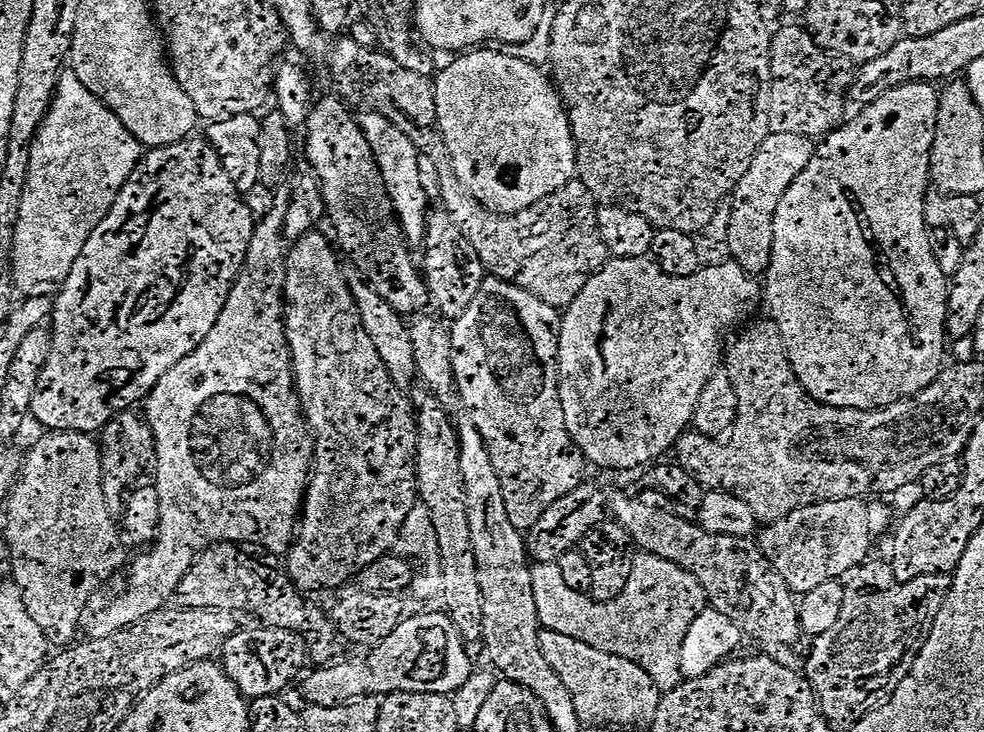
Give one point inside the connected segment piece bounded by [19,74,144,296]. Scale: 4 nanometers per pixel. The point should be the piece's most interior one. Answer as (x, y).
(88, 153)

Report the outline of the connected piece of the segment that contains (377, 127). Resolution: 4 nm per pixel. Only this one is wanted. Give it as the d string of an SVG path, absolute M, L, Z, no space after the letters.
M363 113L357 119L381 166L387 194L392 200L393 213L399 227L403 230L408 227L408 220L416 220L416 232L423 237L428 226L428 200L417 191L418 178L414 170L414 154L416 152L414 144L412 146L405 134L399 129L399 125L380 113Z

